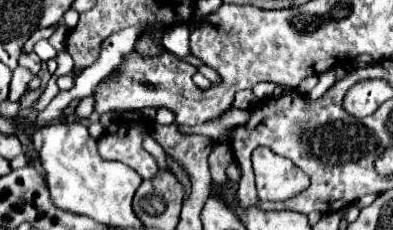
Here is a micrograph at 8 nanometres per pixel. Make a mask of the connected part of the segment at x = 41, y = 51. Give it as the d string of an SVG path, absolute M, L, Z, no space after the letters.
M45 39L35 45L35 53L37 53L43 61L49 61L49 59L53 59L53 57L57 55L57 51L55 51L55 49L49 45L49 41L45 41Z

